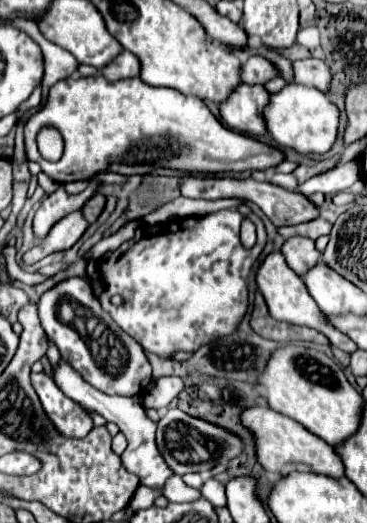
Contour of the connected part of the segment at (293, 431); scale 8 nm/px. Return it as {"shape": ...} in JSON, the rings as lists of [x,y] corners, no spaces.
{"shape":[[[250,407],[242,415],[242,423],[254,431],[256,435],[256,453],[258,461],[262,463],[264,473],[270,481],[269,491],[266,491],[264,501],[267,501],[271,487],[282,477],[300,471],[300,473],[318,473],[318,475],[328,475],[328,477],[344,477],[344,467],[342,459],[338,459],[338,453],[334,447],[330,447],[326,441],[318,439],[314,433],[306,431],[306,427],[298,425],[298,421],[284,417],[278,411],[272,411],[268,407]]]}

